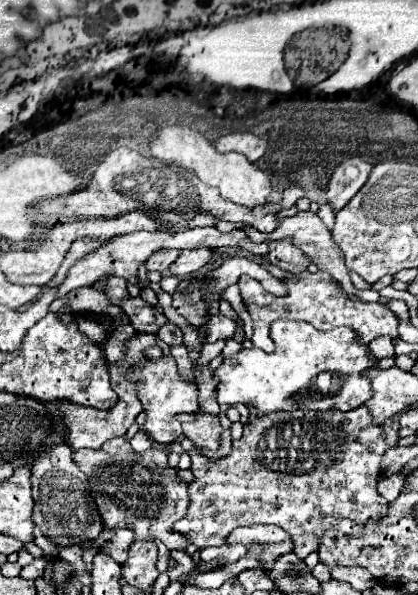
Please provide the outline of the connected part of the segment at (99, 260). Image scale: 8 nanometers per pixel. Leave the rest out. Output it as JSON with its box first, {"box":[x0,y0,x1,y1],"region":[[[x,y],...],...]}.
{"box":[59,227,269,297],"region":[[[193,227],[193,229],[187,229],[183,233],[173,233],[173,231],[135,231],[135,233],[127,233],[127,235],[121,235],[113,241],[109,241],[107,245],[103,245],[101,249],[89,253],[85,259],[77,261],[69,273],[67,273],[67,279],[59,285],[59,297],[63,297],[65,293],[77,289],[77,287],[89,287],[89,283],[97,281],[99,277],[103,275],[119,275],[119,277],[125,277],[129,283],[137,285],[137,269],[155,253],[155,251],[161,251],[161,249],[199,249],[199,247],[243,247],[247,251],[251,251],[253,255],[267,255],[269,253],[269,247],[267,243],[253,243],[245,231],[241,229],[233,229],[229,233],[221,233],[217,227]]]}

